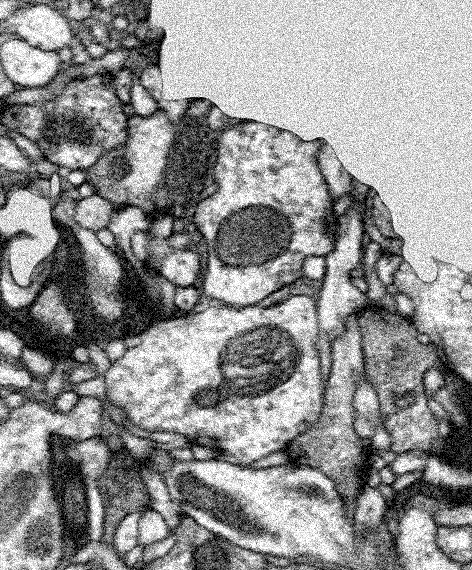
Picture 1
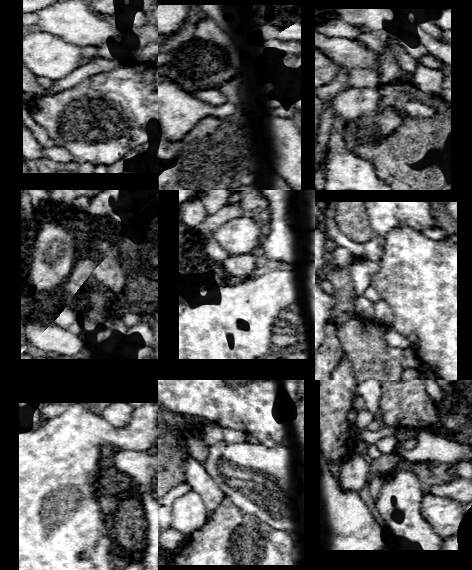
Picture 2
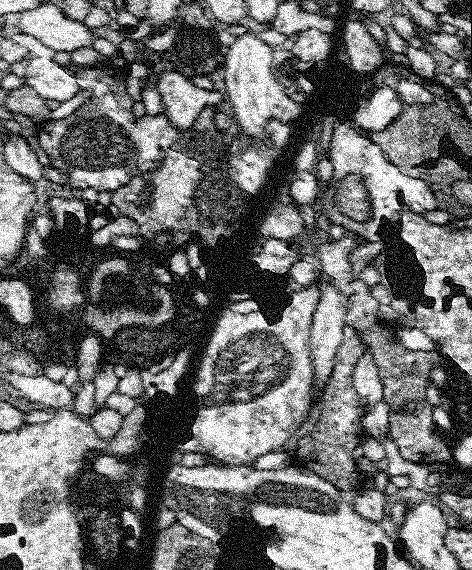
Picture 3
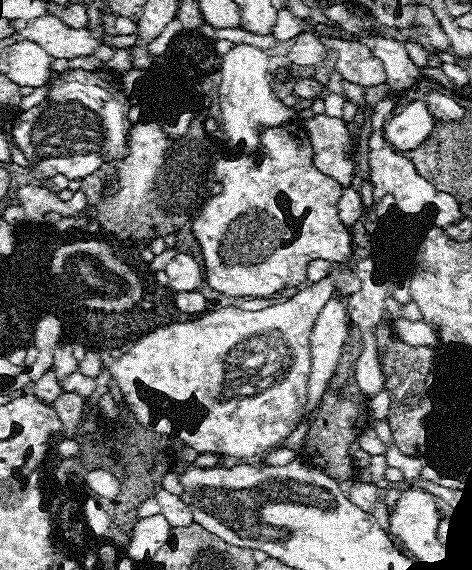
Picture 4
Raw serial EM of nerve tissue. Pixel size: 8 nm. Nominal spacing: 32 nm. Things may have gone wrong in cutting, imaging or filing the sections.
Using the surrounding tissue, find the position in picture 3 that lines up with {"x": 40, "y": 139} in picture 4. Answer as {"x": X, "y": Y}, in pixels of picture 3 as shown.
{"x": 68, "y": 153}

